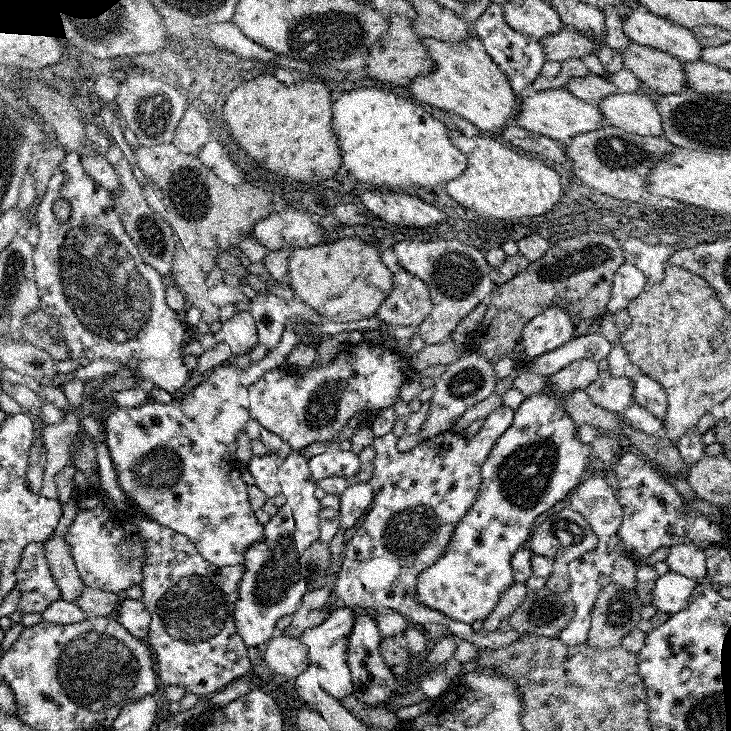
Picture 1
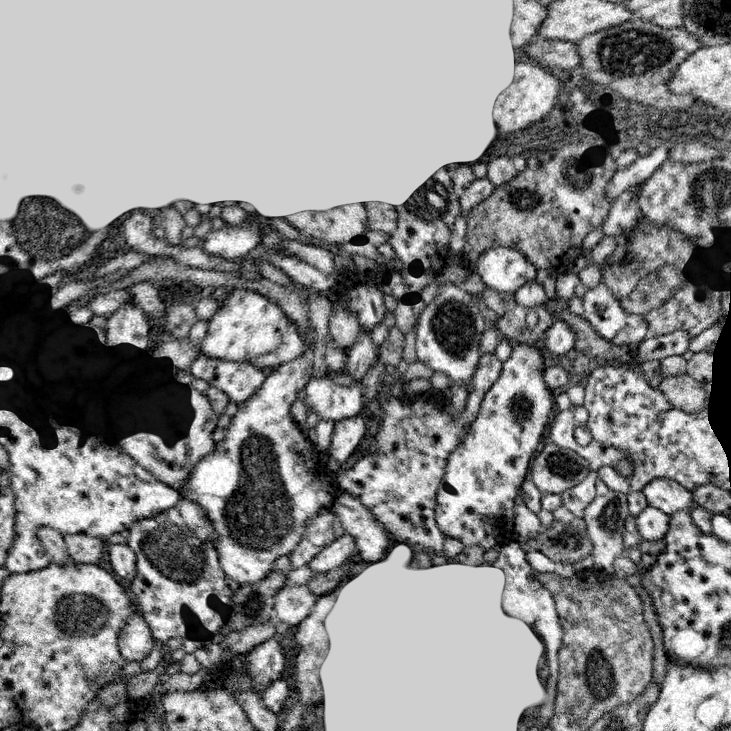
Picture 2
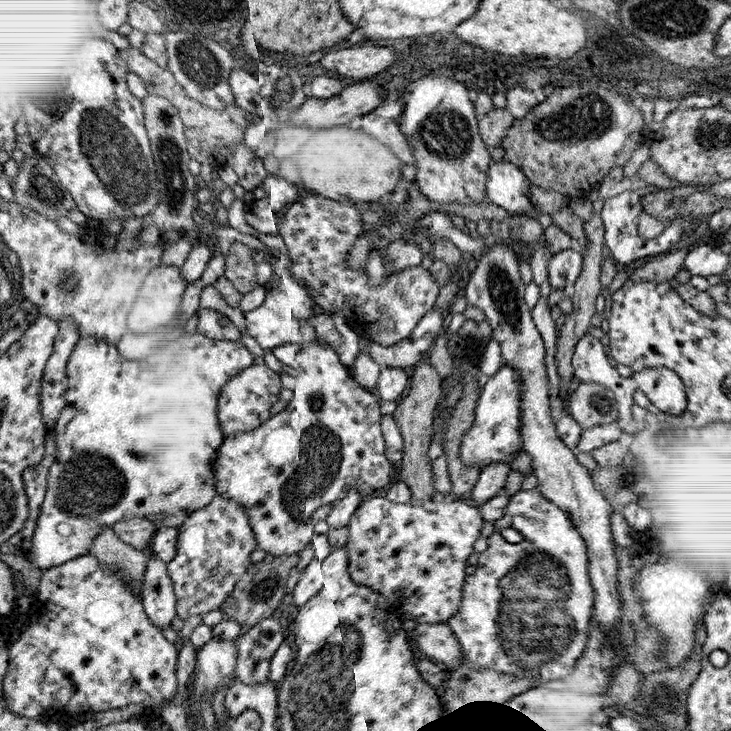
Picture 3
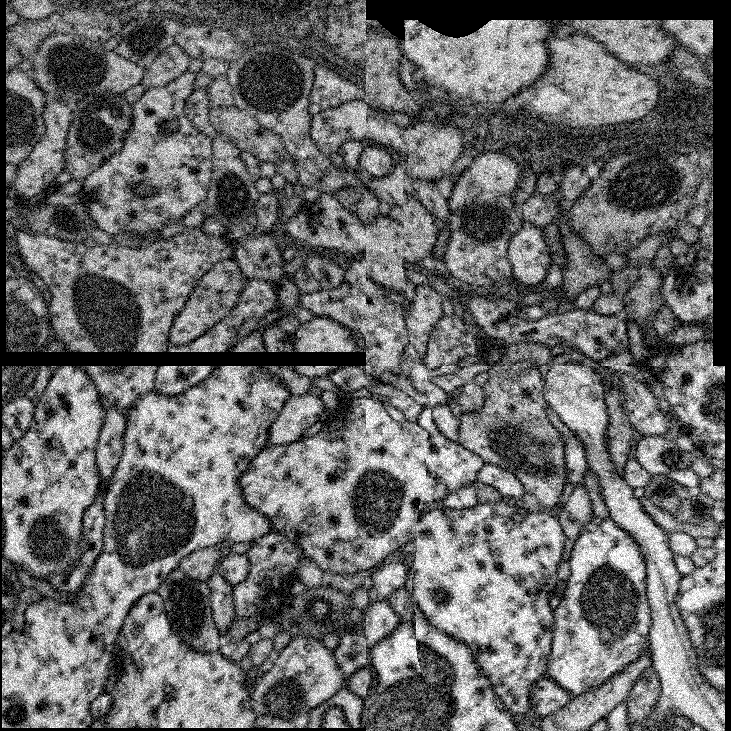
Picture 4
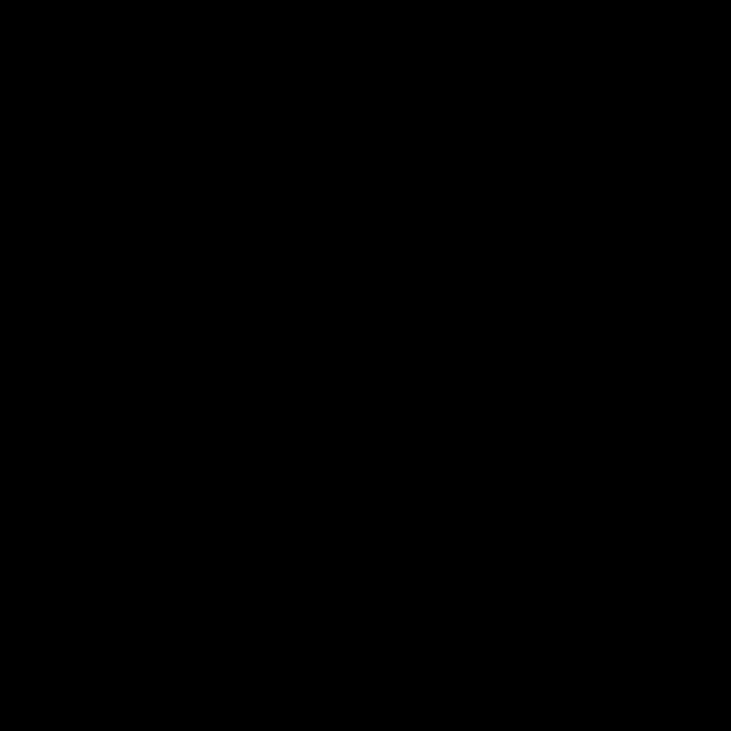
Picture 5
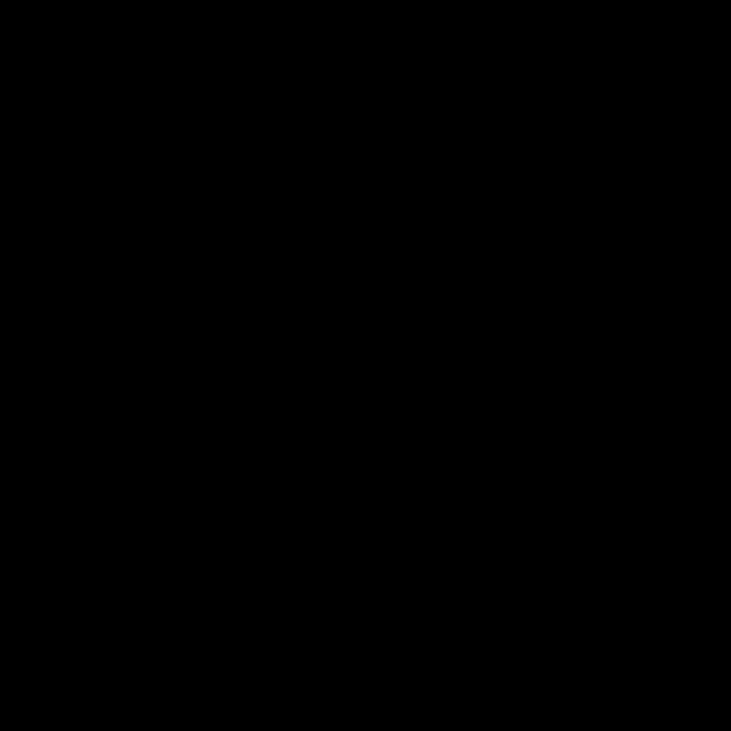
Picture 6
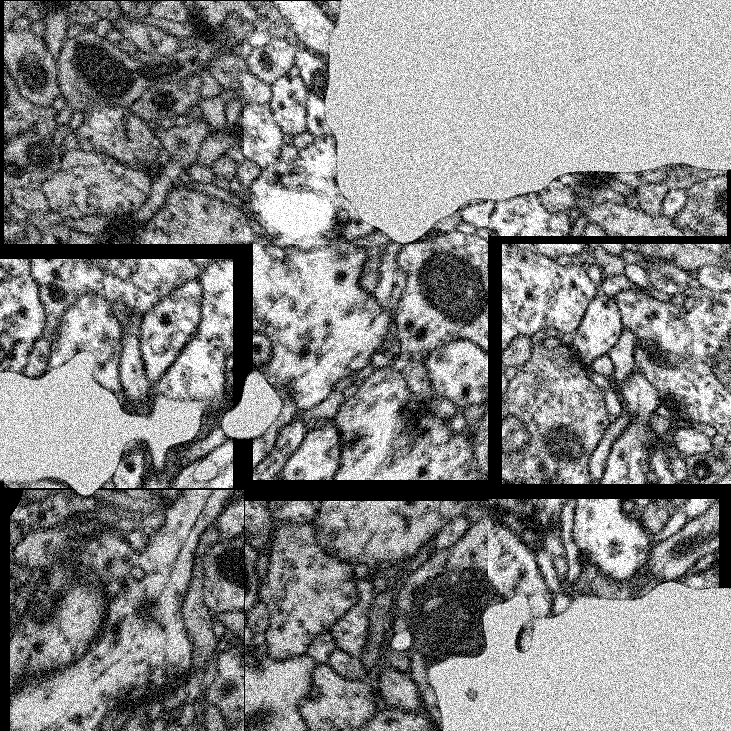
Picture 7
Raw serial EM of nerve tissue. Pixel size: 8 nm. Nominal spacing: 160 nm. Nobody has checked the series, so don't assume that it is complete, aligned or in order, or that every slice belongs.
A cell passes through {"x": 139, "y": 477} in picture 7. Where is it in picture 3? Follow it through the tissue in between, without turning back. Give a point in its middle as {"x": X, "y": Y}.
{"x": 99, "y": 282}

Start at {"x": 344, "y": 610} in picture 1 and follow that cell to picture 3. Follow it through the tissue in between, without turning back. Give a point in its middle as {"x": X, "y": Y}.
{"x": 345, "y": 696}

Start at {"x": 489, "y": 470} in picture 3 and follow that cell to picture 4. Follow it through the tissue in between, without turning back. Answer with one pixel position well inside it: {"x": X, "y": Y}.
{"x": 577, "y": 466}

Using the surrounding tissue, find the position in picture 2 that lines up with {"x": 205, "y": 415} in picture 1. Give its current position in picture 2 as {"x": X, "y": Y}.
{"x": 147, "y": 325}

